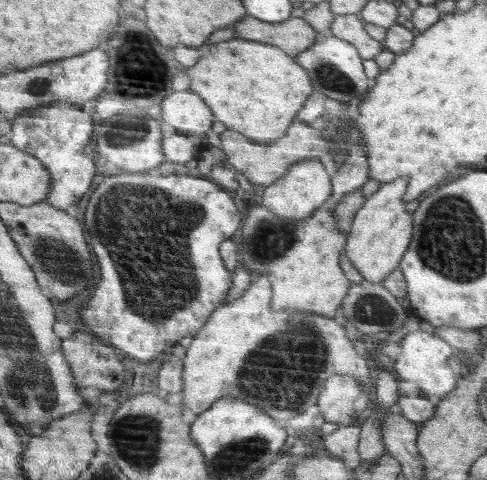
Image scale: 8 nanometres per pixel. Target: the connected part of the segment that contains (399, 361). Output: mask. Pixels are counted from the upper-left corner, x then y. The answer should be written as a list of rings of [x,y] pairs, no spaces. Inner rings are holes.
[[[426,327],[414,328],[401,340],[400,344],[402,350],[394,362],[398,378],[415,382],[423,392],[436,402],[440,402],[443,397],[450,394],[451,390],[455,389],[456,376],[452,376],[454,370],[448,364],[448,358],[454,354],[450,344],[438,336],[432,336],[432,332]]]

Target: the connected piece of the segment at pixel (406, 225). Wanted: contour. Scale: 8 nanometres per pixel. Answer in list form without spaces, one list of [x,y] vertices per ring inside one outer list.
[[[400,177],[382,185],[366,199],[353,218],[344,254],[363,278],[373,284],[380,284],[399,269],[399,263],[412,242],[414,214],[406,211],[403,201],[409,184],[408,177]]]

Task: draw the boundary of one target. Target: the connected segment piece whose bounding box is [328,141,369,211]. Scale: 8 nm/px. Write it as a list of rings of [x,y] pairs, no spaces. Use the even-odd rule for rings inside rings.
[[[358,141],[350,150],[345,163],[338,169],[332,182],[335,185],[335,192],[329,199],[329,209],[334,211],[338,201],[349,196],[350,192],[360,189],[368,180],[368,158],[366,149]]]

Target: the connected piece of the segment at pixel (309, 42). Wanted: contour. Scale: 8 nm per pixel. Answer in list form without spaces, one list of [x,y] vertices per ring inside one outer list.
[[[247,15],[234,24],[234,36],[242,39],[270,43],[280,47],[291,57],[308,50],[322,39],[318,31],[302,17],[292,17],[286,22],[266,22]]]

